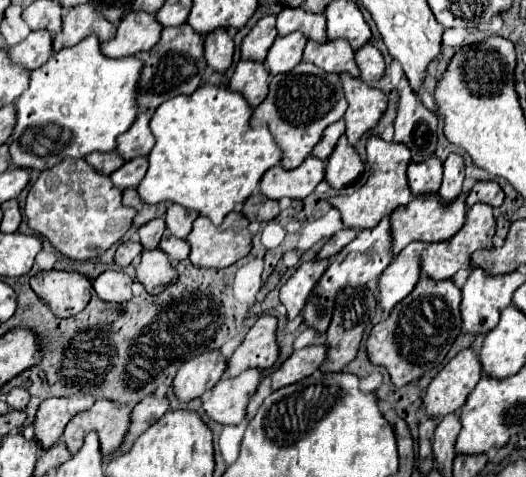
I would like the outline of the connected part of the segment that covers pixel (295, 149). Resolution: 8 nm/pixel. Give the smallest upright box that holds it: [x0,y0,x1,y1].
[252,62,348,168]

